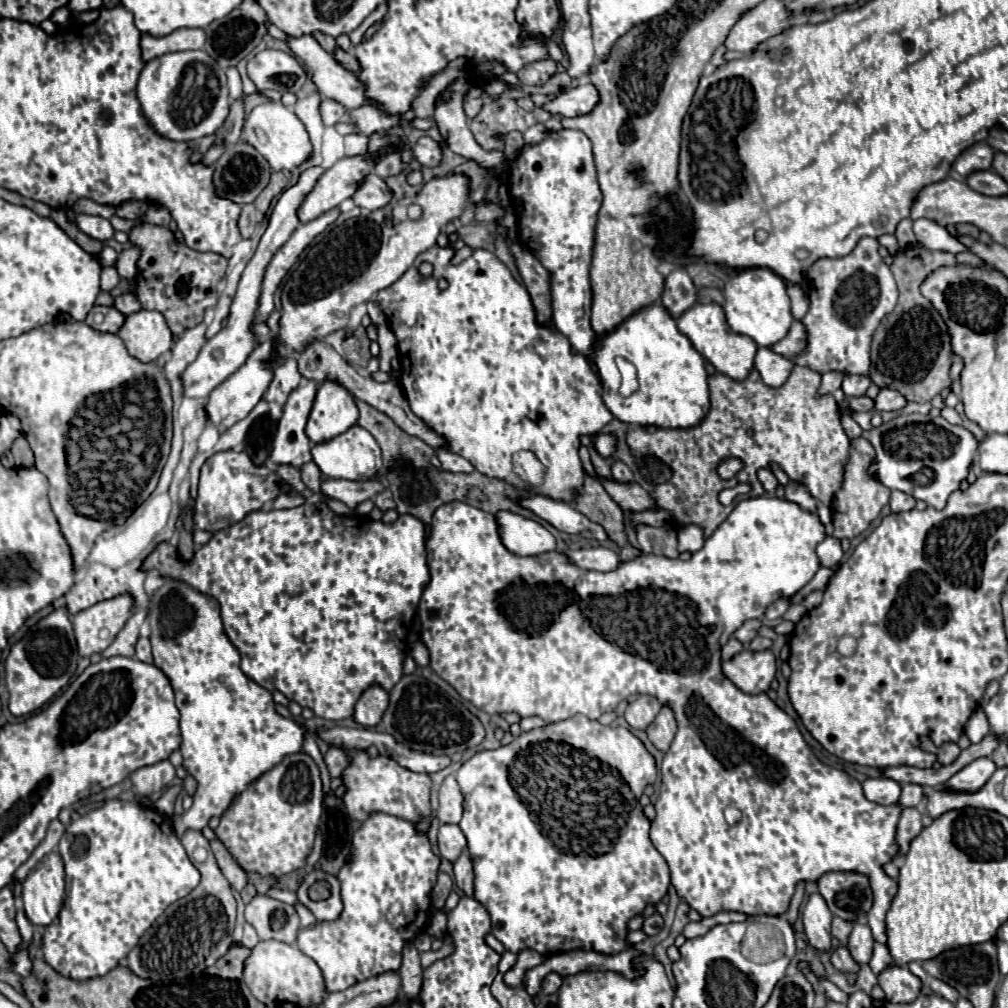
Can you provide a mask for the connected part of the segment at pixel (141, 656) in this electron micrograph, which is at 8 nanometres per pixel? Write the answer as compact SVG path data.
M139 637L137 645L135 645L135 657L139 661L145 661L145 663L153 663L153 657L151 657L151 643L147 637Z

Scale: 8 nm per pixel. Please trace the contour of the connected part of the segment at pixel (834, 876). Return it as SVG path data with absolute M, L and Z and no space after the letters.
M825 873L817 881L819 893L827 901L833 915L857 921L871 909L873 895L865 875L859 873Z

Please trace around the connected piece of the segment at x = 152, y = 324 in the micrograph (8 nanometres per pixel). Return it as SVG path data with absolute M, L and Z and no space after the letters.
M139 311L127 315L125 325L117 333L129 355L143 363L153 363L173 347L173 335L159 311Z

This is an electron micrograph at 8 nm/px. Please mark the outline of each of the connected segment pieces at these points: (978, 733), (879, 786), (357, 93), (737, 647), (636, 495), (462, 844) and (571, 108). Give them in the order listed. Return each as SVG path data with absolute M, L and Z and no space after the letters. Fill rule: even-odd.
M979 707L979 709L975 709L975 713L969 717L969 721L967 721L967 725L965 725L965 735L967 735L973 743L979 743L987 733L989 733L989 723L987 723L985 711Z
M887 777L867 779L863 783L863 791L869 801L881 803L881 805L897 805L899 797L901 797L901 785Z
M303 35L303 37L299 37L299 39L289 37L287 45L291 47L291 51L293 51L301 61L307 63L307 67L309 67L309 71L311 71L311 75L313 75L315 85L319 87L319 91L321 91L327 99L339 101L339 103L341 103L343 107L347 107L347 109L359 109L361 105L377 105L377 101L373 101L373 99L367 97L365 85L361 83L361 79L359 79L355 73L351 73L351 71L347 71L345 67L341 67L341 65L335 61L335 57L333 57L331 53L327 53L325 49L321 49L321 45L319 45L311 35Z
M731 637L725 645L723 645L723 649L721 649L721 657L723 657L723 661L727 661L727 659L731 659L735 653L739 653L743 649L743 645L735 639L735 637Z
M587 469L587 473L601 481L603 489L609 493L609 497L611 497L625 513L627 513L627 511L629 511L629 513L631 513L631 511L645 511L645 509L655 507L651 495L649 495L641 485L637 485L635 481L621 483L621 481L615 481L615 479L605 479L605 477L599 477L593 469Z
M441 825L437 835L437 845L439 845L439 855L453 863L467 847L467 839L459 829L459 825Z
M581 83L573 89L567 89L559 93L553 101L545 103L543 109L551 115L561 117L579 117L585 113L591 113L597 107L597 87L593 83Z

